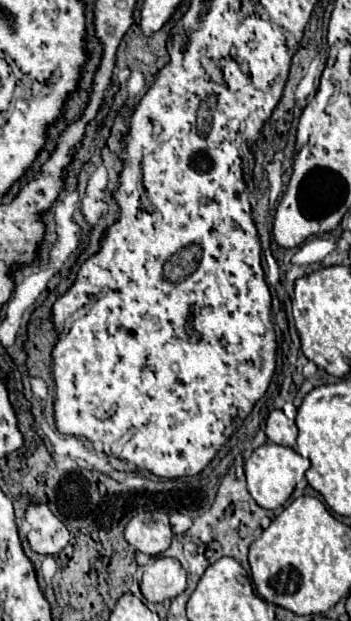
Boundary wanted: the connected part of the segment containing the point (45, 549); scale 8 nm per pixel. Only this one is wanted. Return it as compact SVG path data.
M30 502L24 520L30 524L28 542L38 554L58 554L70 540L68 528L52 514L52 510L40 502Z

